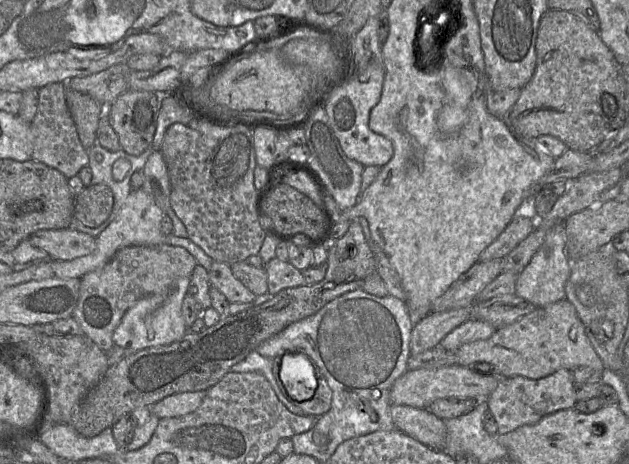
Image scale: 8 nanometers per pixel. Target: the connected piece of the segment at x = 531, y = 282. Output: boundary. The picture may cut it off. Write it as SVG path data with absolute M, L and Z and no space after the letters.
M558 222L550 227L543 245L517 279L515 294L536 307L566 299L565 287L570 277L572 262L566 255L564 222Z

